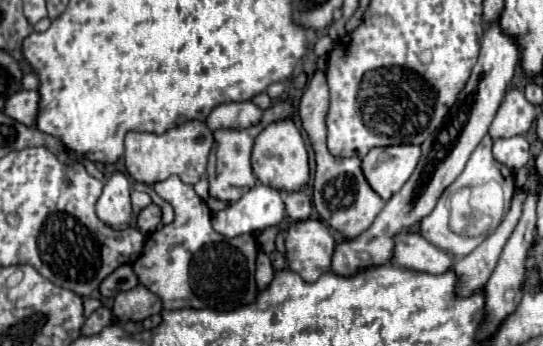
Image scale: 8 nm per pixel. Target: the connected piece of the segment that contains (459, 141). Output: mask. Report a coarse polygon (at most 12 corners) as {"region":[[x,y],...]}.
{"region":[[494,21],[440,129],[374,223],[342,239],[332,271],[392,261],[488,133],[520,59]]}

